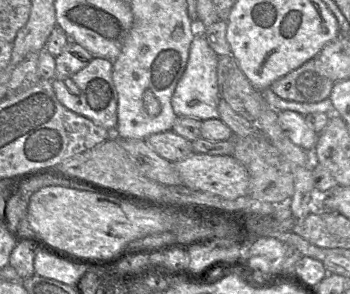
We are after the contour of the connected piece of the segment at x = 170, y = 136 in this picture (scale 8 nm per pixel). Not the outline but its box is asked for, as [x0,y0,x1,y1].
[144,130,194,162]

